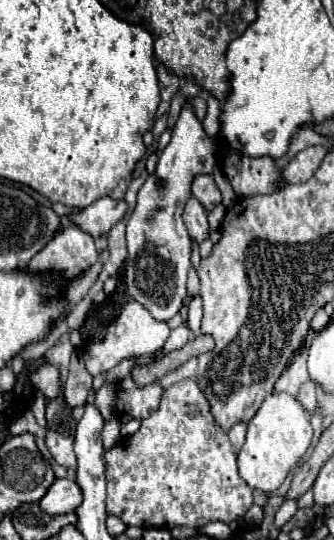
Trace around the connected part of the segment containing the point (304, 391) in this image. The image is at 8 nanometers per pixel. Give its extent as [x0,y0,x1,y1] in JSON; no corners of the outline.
[298,381,316,411]

